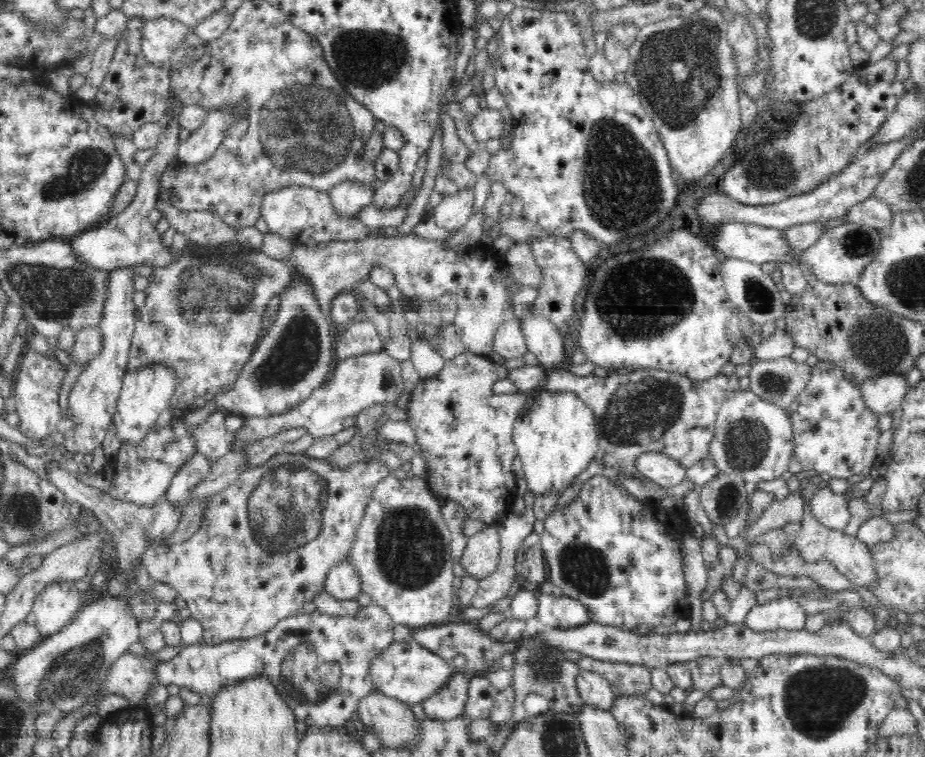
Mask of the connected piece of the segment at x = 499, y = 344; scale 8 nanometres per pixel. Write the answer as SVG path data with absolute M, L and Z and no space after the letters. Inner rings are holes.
M518 318L504 322L494 336L493 350L506 358L520 358L528 352Z

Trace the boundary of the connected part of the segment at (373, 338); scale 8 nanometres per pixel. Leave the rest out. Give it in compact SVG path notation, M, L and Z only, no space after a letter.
M369 320L352 322L340 329L333 348L336 361L383 350L376 326Z

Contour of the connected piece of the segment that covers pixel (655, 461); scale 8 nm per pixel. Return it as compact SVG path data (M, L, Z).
M644 453L637 458L635 466L639 476L649 478L661 488L675 487L687 480L687 469L663 453Z

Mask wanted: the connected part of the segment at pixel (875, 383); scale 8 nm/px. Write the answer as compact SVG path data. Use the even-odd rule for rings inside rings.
M893 372L868 378L860 385L864 404L878 415L894 413L902 404L908 389L907 375Z

